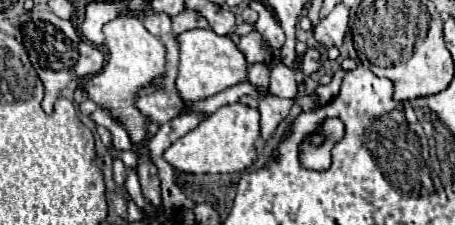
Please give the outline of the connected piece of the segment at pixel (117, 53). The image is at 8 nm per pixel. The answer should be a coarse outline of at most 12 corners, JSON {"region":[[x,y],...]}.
{"region":[[138,18],[104,26],[108,62],[86,82],[124,126],[142,194],[162,206],[138,92],[166,72],[166,46]]}

